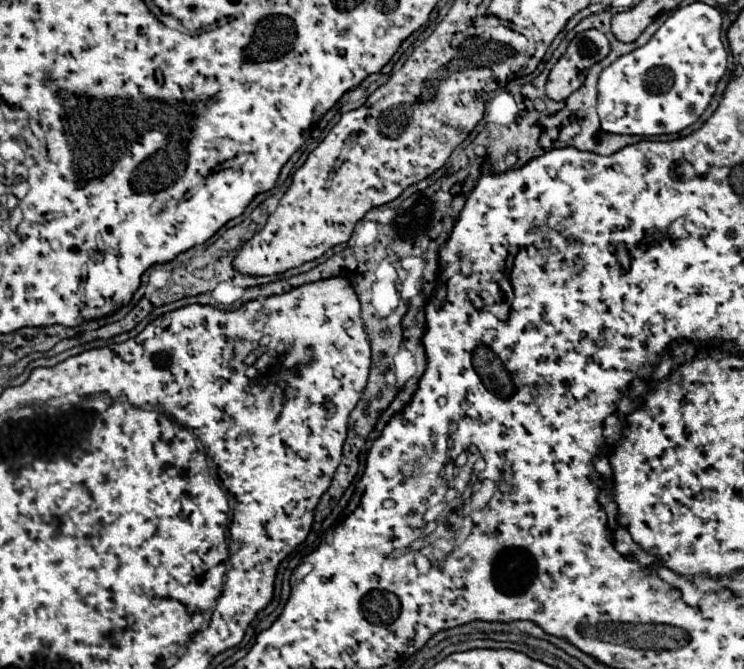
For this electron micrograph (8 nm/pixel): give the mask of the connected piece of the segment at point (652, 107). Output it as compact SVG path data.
M693 2L677 8L653 38L607 66L597 84L601 128L613 134L675 134L697 122L709 106L715 86L725 74L727 52L721 42L721 12Z

